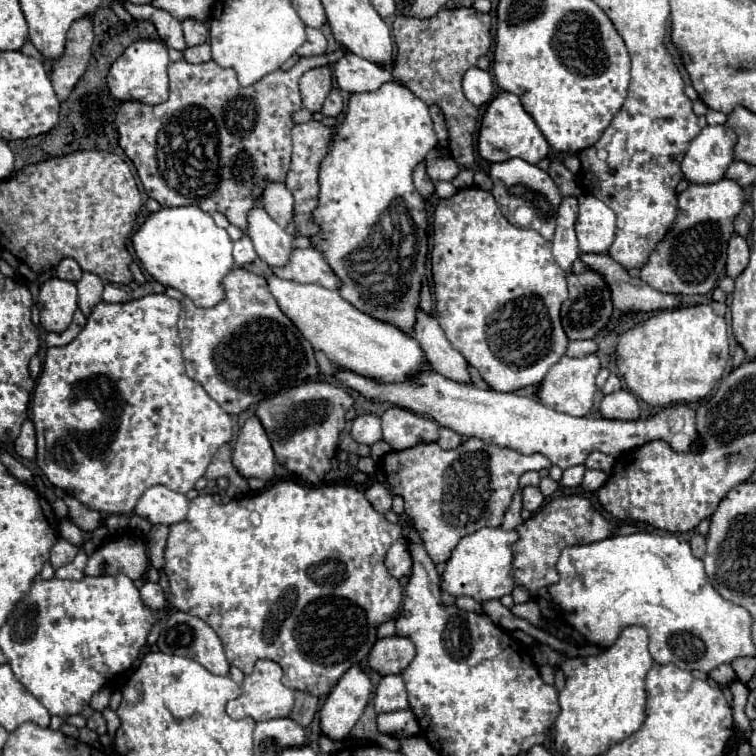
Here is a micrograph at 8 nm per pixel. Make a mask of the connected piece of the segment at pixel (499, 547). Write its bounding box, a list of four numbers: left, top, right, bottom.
[441,528,517,602]

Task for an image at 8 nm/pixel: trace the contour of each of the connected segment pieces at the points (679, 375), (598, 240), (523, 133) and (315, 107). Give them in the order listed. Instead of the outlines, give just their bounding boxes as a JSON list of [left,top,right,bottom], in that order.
[[617,304,727,406],[575,194,615,254],[477,92,549,164],[299,66,333,112]]

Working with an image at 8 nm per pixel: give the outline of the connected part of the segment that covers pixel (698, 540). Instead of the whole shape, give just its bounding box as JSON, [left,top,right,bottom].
[691,534,705,558]

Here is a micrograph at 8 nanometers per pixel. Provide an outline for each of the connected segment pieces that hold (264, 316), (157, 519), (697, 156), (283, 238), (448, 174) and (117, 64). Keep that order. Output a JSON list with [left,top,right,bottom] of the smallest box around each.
[[179,270,319,414],[135,486,189,526],[681,126,735,182],[247,208,293,268],[425,146,459,182],[107,40,169,104]]

